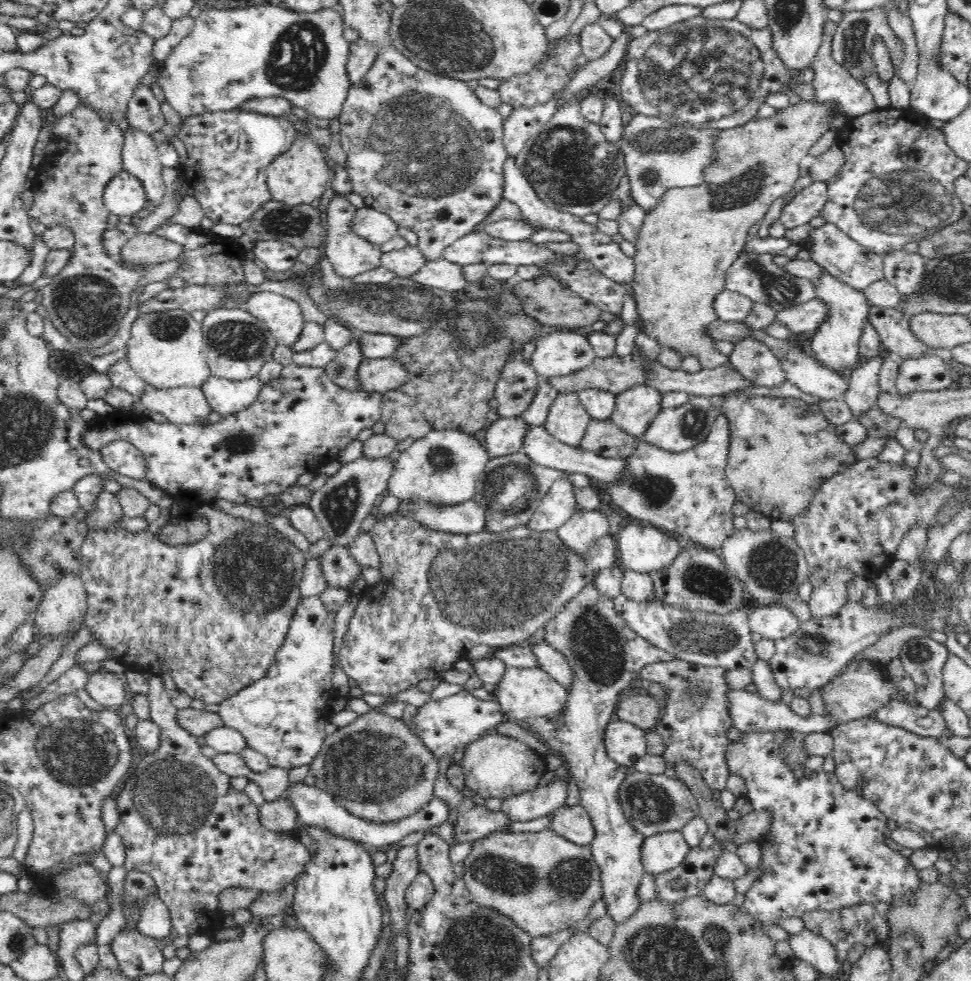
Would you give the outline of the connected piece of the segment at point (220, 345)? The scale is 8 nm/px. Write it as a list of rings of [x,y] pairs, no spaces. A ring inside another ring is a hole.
[[[220,308],[203,320],[204,338],[208,344],[208,364],[211,376],[226,380],[244,380],[258,376],[262,366],[273,360],[276,337],[267,325],[253,318],[245,308]]]

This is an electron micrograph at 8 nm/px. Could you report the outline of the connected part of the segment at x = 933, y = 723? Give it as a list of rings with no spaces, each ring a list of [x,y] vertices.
[[[900,698],[892,700],[878,710],[872,719],[908,730],[920,737],[940,739],[948,734],[947,723],[939,710],[929,710],[920,705],[906,703]]]

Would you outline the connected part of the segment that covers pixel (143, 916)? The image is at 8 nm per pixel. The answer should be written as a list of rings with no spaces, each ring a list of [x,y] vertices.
[[[159,894],[148,895],[137,922],[136,931],[143,936],[158,940],[170,935],[172,930],[171,914]]]

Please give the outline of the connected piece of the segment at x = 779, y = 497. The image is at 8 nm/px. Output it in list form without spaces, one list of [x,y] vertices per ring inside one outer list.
[[[741,391],[728,392],[724,395],[724,404],[722,404],[722,413],[728,417],[728,422],[730,425],[730,436],[731,443],[729,446],[729,458],[728,464],[725,468],[725,475],[730,483],[730,486],[734,489],[736,493],[737,500],[743,502],[749,510],[754,510],[754,512],[761,512],[764,516],[770,518],[770,520],[783,520],[790,524],[791,520],[803,513],[811,503],[813,494],[820,488],[820,485],[828,480],[831,476],[836,473],[844,472],[847,468],[850,468],[852,464],[856,464],[858,459],[852,451],[851,445],[846,444],[835,431],[836,426],[830,423],[824,413],[818,407],[818,403],[808,404],[805,403],[803,399],[797,398],[780,398],[772,396],[746,396]]]

